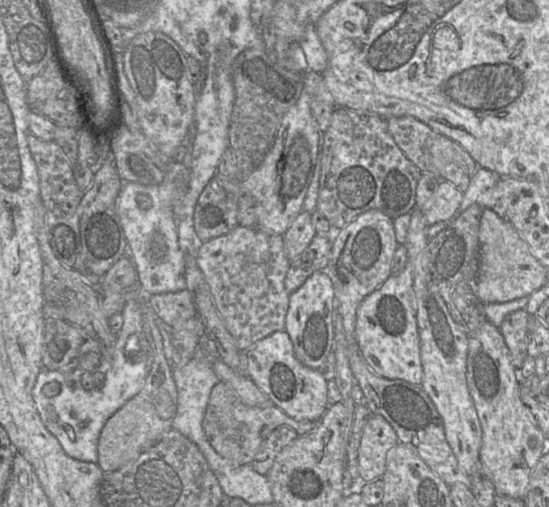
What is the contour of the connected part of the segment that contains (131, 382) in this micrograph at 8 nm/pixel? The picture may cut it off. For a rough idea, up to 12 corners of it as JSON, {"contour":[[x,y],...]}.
{"contour":[[147,336],[115,343],[99,390],[79,368],[42,370],[32,392],[68,456],[97,464],[104,424],[142,390]]}

